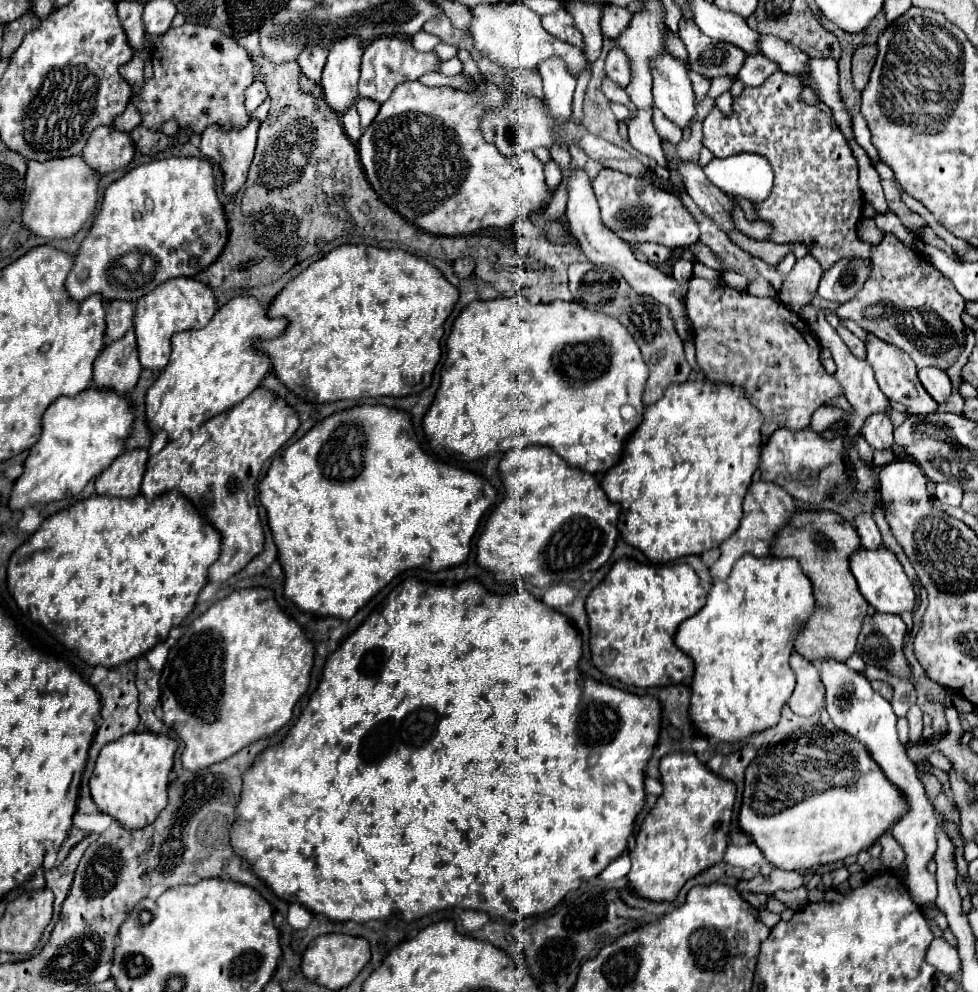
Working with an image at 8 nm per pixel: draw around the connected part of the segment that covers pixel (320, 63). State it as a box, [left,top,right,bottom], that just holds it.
[298,46,328,82]

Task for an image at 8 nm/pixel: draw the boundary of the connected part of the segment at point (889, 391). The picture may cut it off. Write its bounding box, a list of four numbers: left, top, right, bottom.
[866,332,938,414]

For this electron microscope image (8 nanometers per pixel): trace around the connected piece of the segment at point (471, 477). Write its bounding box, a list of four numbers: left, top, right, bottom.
[258,404,498,620]

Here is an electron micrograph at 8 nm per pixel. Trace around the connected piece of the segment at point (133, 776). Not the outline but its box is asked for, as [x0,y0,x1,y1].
[90,732,178,828]

